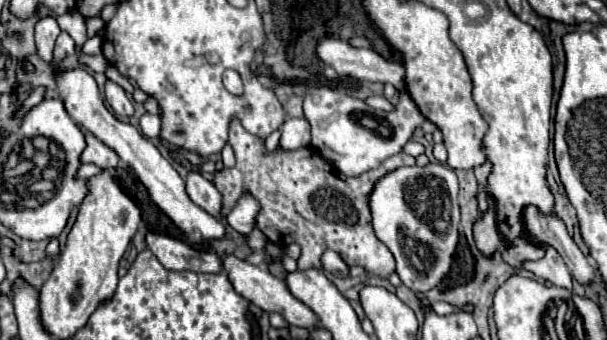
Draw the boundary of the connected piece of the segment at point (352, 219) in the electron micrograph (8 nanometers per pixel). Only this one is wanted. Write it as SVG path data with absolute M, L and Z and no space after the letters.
M238 120L230 124L230 144L236 154L236 166L216 170L212 178L216 190L222 194L222 216L228 216L238 200L244 194L250 194L260 202L256 226L274 244L286 246L296 242L304 250L304 270L320 268L320 254L312 252L334 250L346 260L346 264L364 266L368 274L388 278L388 274L394 272L394 256L390 256L386 244L382 244L370 228L366 192L370 192L378 176L384 176L400 166L412 166L414 158L410 154L394 154L378 168L346 178L310 146L302 146L298 150L284 150L282 146L276 146L274 152L266 152L264 140L246 132Z

